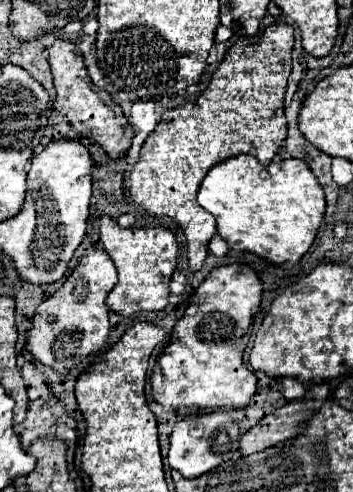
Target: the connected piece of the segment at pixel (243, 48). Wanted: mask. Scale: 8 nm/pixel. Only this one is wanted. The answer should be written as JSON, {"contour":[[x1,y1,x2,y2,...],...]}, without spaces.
{"contour":[[274,22,264,28,262,36,256,42,236,42,228,48,224,60,214,72,210,86,194,102,184,102,162,116,162,124,148,136,140,150,140,160,134,164,130,174,130,194,136,204,144,206,152,216,170,216,176,220,188,240,188,264,196,272,202,268,208,254,208,242,216,232,216,220,196,202,196,192,200,188,206,172,232,156,252,154,262,164,270,164,276,152,280,150,282,140,286,138,286,118,284,118,284,92,286,82,292,70,292,46,294,46,294,28,286,22]]}

